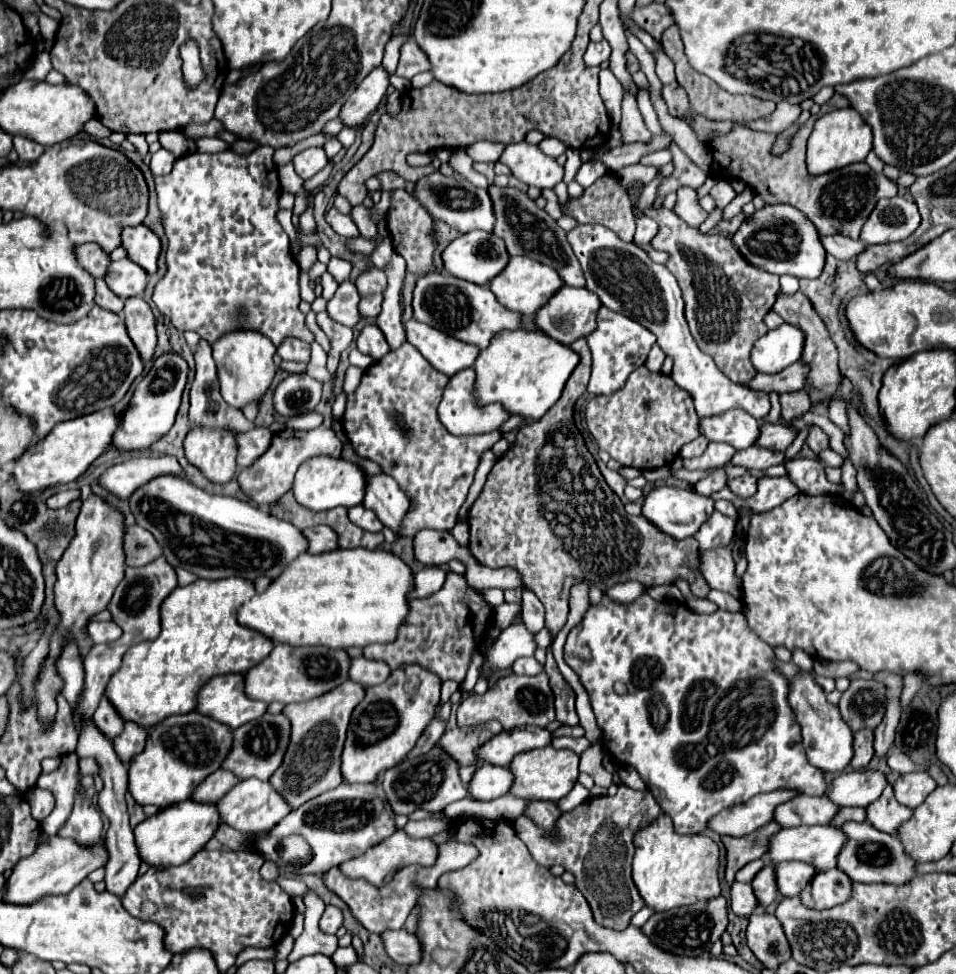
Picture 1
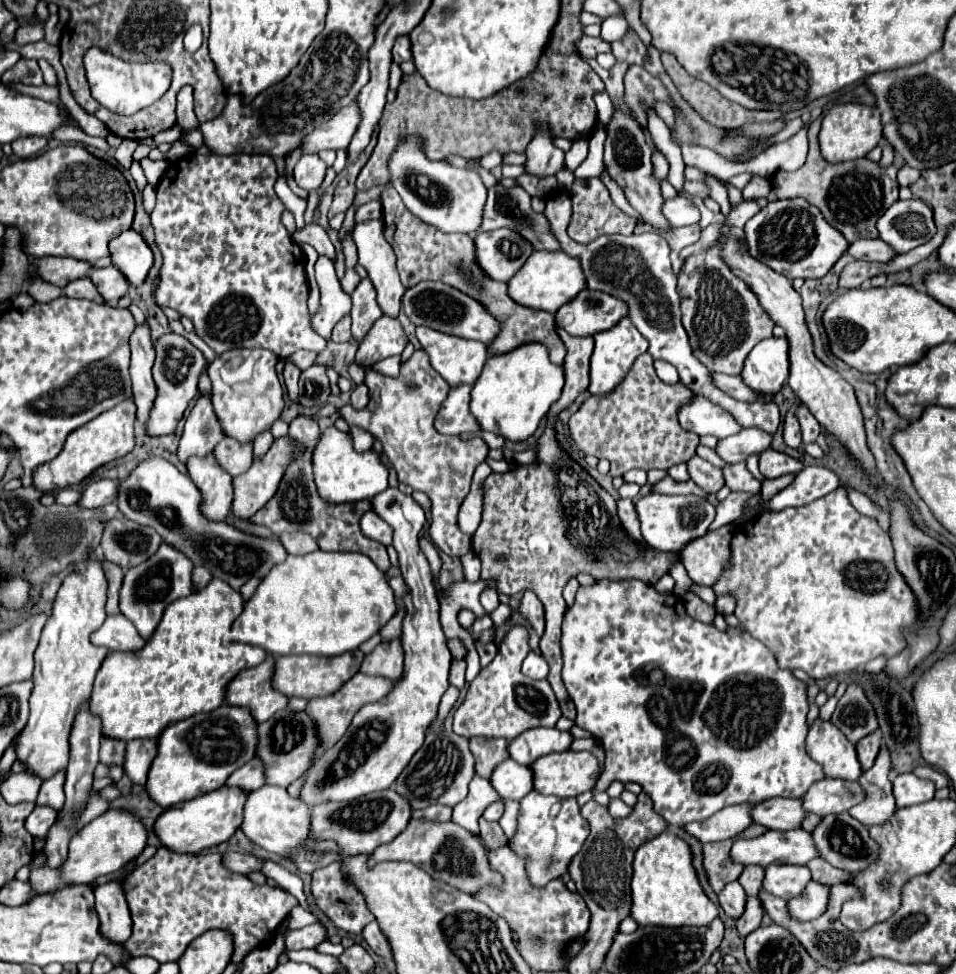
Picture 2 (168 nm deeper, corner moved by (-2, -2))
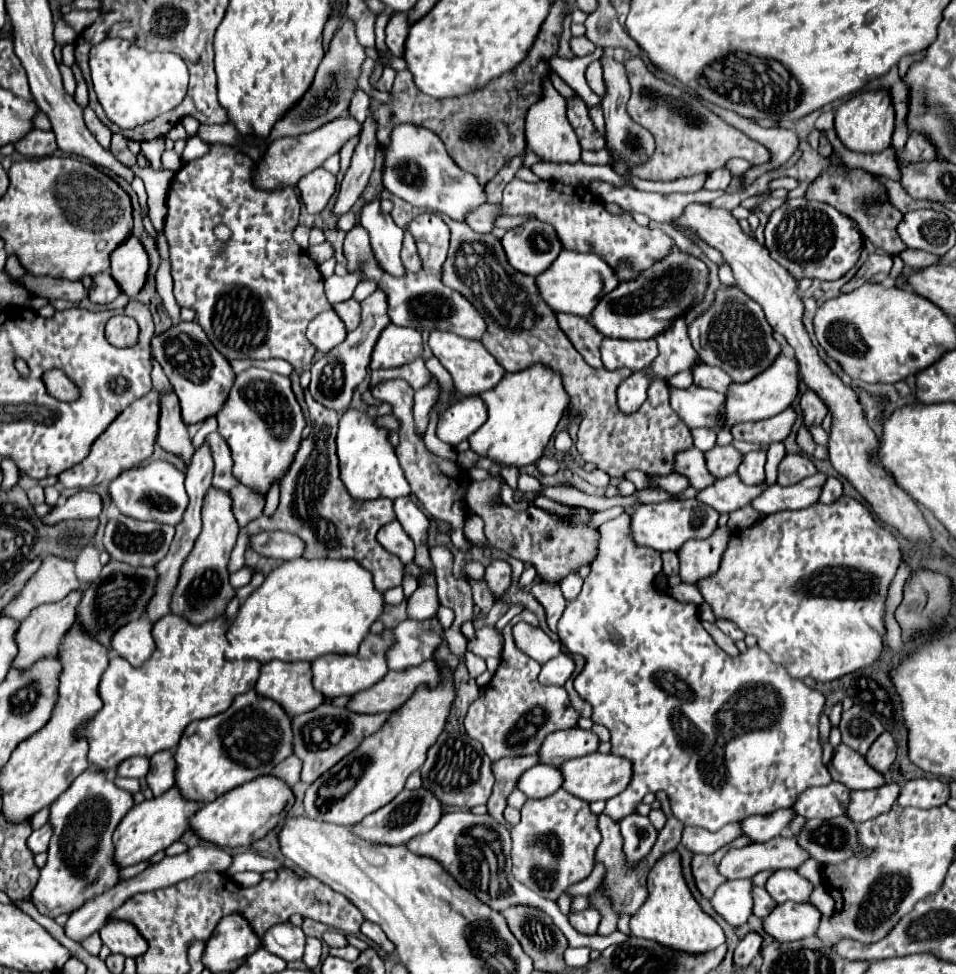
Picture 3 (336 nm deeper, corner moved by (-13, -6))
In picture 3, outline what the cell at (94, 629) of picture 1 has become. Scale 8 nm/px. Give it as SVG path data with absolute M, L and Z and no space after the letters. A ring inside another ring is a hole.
M137 619L123 625L111 639L111 649L127 659L133 667L141 667L155 651L155 641L151 635L151 623L147 619Z

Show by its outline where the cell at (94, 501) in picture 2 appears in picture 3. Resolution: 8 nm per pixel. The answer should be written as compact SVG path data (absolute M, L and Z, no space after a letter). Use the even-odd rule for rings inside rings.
M79 491L71 495L65 503L57 505L47 517L43 517L45 523L59 523L65 519L97 519L103 511L103 499L99 493L91 491Z

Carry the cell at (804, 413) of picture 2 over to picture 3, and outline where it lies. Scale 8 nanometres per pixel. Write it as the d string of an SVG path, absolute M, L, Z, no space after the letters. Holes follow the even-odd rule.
M807 391L807 393L801 395L801 409L803 409L803 417L805 417L807 427L821 425L823 419L827 417L827 413L829 413L825 403L813 391Z

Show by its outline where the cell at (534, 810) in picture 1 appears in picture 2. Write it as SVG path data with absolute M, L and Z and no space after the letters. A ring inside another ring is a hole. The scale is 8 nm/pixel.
M530 791L520 799L518 827L516 833L508 839L508 847L516 851L516 855L526 859L528 879L534 887L544 887L552 879L560 879L568 873L568 865L574 855L582 849L588 837L588 821L580 815L580 805L576 799L560 799L540 795L538 791Z

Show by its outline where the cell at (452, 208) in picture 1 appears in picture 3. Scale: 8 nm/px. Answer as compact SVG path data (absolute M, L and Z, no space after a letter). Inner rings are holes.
M417 125L395 127L391 145L385 147L385 173L383 187L413 207L449 215L451 219L465 223L467 215L487 203L487 191L479 179L463 171L447 155L443 141L429 129Z

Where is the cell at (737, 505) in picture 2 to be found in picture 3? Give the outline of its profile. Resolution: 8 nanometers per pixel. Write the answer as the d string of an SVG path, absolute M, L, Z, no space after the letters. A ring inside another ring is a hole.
M817 473L813 477L801 479L795 485L789 485L789 487L781 487L781 485L767 487L759 497L755 497L751 501L751 507L755 511L763 513L763 515L785 511L785 509L809 507L809 505L813 505L817 501L819 485L823 485L825 479L827 479L827 475Z

